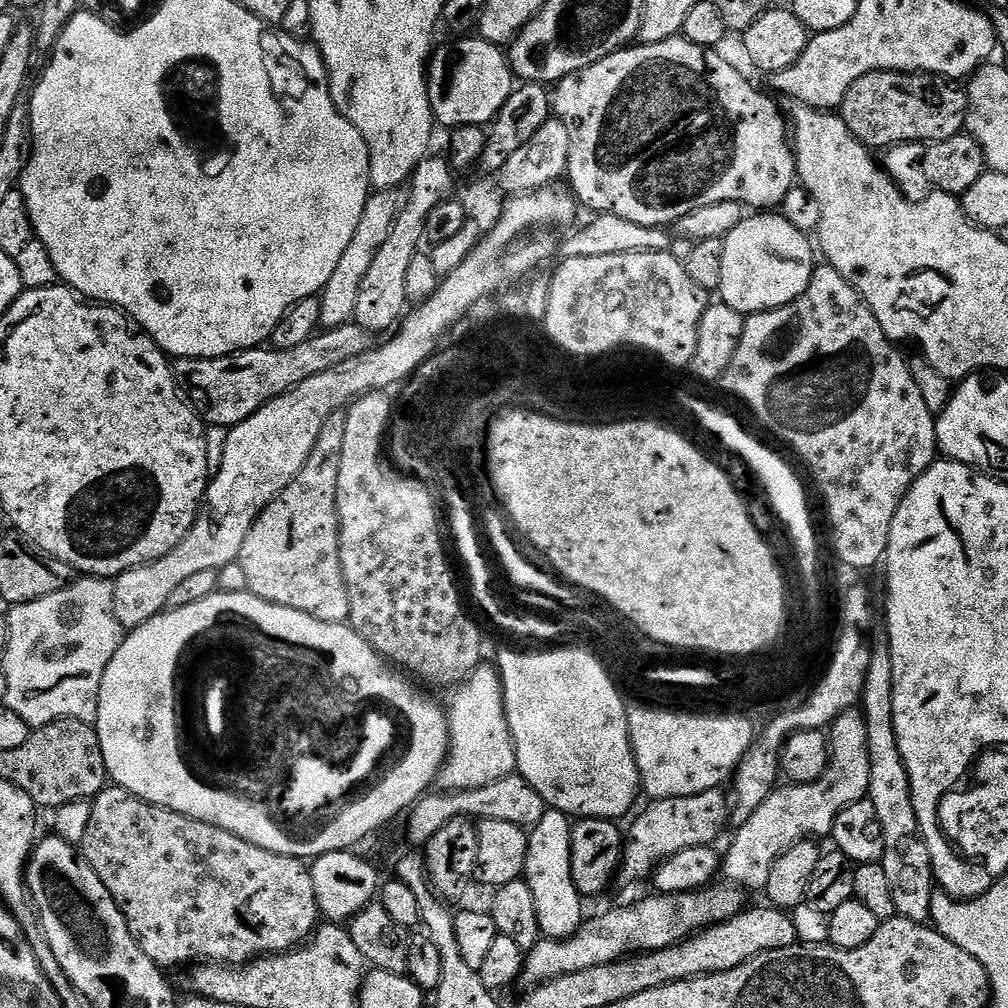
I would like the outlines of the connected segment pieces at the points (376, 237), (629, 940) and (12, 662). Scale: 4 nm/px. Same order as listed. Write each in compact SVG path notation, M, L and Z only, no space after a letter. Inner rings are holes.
M373 191L362 210L362 218L358 218L358 226L354 230L354 238L350 238L350 246L346 246L346 254L338 262L334 274L330 274L330 282L322 293L322 318L320 328L327 330L343 324L353 323L356 319L354 310L358 306L358 290L362 290L362 278L366 278L366 270L370 270L374 262L374 254L390 238L390 230L398 218L402 207L402 196L399 191Z
M739 886L716 887L701 888L698 892L679 892L676 896L651 894L629 908L612 908L593 920L592 917L585 919L577 932L565 940L541 938L524 957L523 983L528 983L528 986L545 984L566 974L614 964L629 954L656 952L711 928L713 924L732 919L745 910L745 889Z
M79 577L70 587L58 590L46 598L34 602L14 604L7 609L10 646L2 657L2 669L6 676L6 696L4 704L19 719L24 719L30 729L39 730L54 724L61 718L70 720L95 721L102 678L110 658L118 654L126 630L114 614L114 582L105 577Z

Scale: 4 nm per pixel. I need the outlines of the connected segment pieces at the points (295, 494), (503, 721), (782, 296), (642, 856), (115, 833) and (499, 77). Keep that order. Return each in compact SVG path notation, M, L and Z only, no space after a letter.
M346 411L335 412L322 426L322 434L302 470L292 479L290 486L282 490L266 506L266 510L254 522L246 542L242 542L242 554L238 569L244 575L247 591L271 604L286 606L290 610L302 610L316 616L322 622L343 624L350 614L348 587L340 561L340 518L338 516L338 462L342 462L342 434L346 434Z
M482 662L455 689L452 709L447 709L448 756L440 770L438 784L449 792L461 792L486 786L516 772L516 747L508 719L504 713L504 693L500 687L500 673L488 662Z
M764 210L759 214L748 214L742 222L738 222L738 226L734 226L734 230L730 230L730 234L723 239L724 249L722 250L722 282L718 289L718 296L723 303L728 304L729 307L745 314L751 314L753 312L767 312L770 308L781 308L786 306L790 302L797 300L800 295L806 290L806 286L810 282L812 277L812 270L814 267L814 261L812 261L812 248L814 252L814 244L812 244L807 235L803 232L799 232L794 226L790 226L790 222L786 222L786 218L783 214L777 214L772 210Z
M720 788L708 789L704 793L694 794L690 797L674 797L665 800L653 799L648 805L649 808L637 818L632 824L632 829L627 829L624 846L624 862L620 865L618 873L619 879L625 880L626 883L632 884L635 880L647 881L656 871L656 867L669 860L674 854L678 854L687 848L694 846L715 845L716 839L720 836L720 831L727 825L730 820L730 800L727 795L723 796Z
M105 786L101 792L91 801L92 813L90 822L86 827L85 838L78 845L79 851L90 862L94 874L102 878L102 886L110 890L110 898L122 910L126 918L126 926L130 934L140 943L140 949L161 968L171 969L171 964L179 960L196 960L192 962L207 962L210 964L223 964L227 962L232 966L243 966L259 957L269 954L279 954L293 948L301 947L311 937L318 927L321 919L320 907L314 894L314 882L309 865L303 860L287 856L286 854L274 854L270 850L262 850L262 846L254 846L218 826L210 826L201 820L190 818L186 814L178 814L169 808L163 808L157 804L146 802L138 798L133 792L127 792L119 786Z
M460 38L452 43L456 44L448 44L445 48L437 47L432 53L432 59L428 61L428 97L433 121L439 127L441 124L445 130L475 124L491 125L514 91L514 73L505 49L501 45L479 38Z

